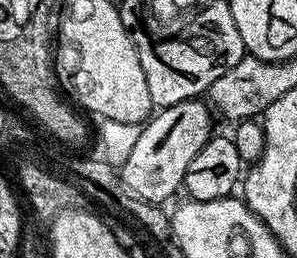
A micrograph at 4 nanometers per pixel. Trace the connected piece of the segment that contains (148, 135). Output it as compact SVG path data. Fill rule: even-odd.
M199 98L187 99L178 105L157 110L141 126L134 150L118 169L123 190L126 189L129 196L155 205L163 204L163 199L170 198L176 190L179 192L186 177L186 169L190 169L190 161L194 161L202 145L213 138L212 119L214 115L209 104Z

